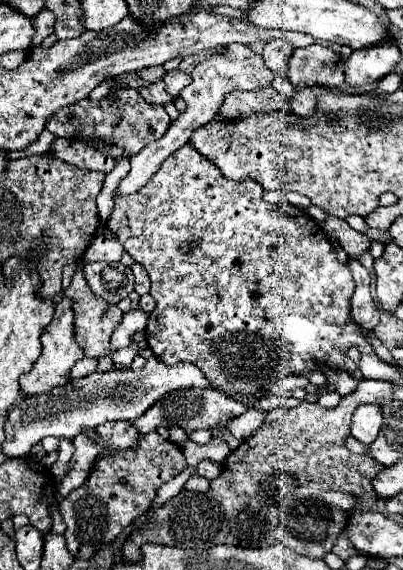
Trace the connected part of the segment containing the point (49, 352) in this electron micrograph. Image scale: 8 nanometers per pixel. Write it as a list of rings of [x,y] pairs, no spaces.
[[[62,298],[56,304],[54,320],[42,334],[42,354],[34,362],[34,368],[20,378],[20,392],[24,398],[30,398],[32,394],[50,392],[56,386],[64,386],[66,382],[70,382],[70,370],[72,370],[74,362],[84,358],[82,348],[74,342],[74,312],[70,306],[72,306],[70,298]]]

